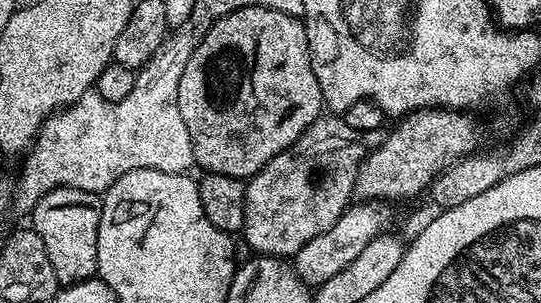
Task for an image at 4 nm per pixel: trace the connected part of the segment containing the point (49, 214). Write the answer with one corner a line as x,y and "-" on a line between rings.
75,187
53,189
37,198
31,210
31,228
43,239
43,247
47,247
47,259
51,259
51,267
55,271
58,286
74,285
80,281
88,281
97,272
97,240
99,239
99,219
101,218
102,198
91,191
83,191

